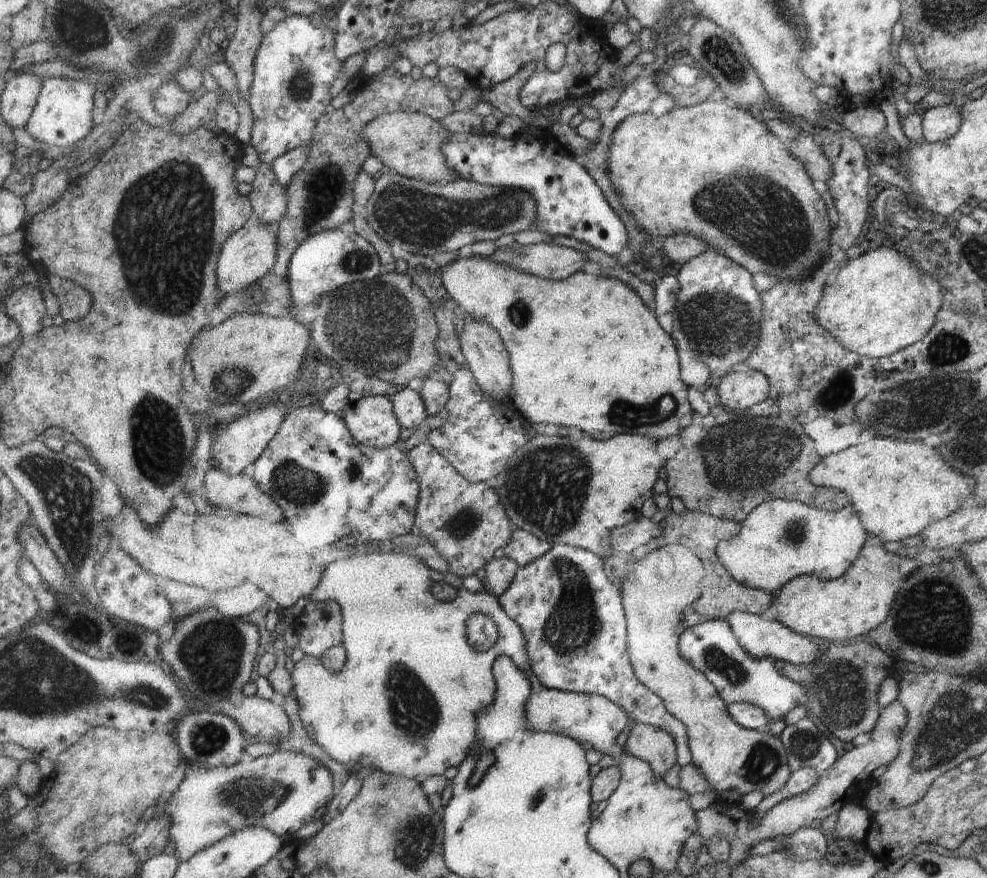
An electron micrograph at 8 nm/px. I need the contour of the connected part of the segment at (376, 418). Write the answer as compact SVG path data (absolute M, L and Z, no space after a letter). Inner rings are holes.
M352 397L341 412L358 442L366 446L389 449L402 445L404 427L396 414L391 397Z

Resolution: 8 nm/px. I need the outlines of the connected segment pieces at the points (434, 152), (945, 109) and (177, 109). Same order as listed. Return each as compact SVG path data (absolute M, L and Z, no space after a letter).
M398 111L382 114L365 126L364 133L372 146L373 155L393 172L442 186L462 179L446 160L445 144L450 138L454 138L454 132L450 132L440 119L420 111L414 113Z
M951 103L920 112L924 140L935 143L952 138L962 126L960 109Z
M178 82L165 84L154 94L156 110L162 116L170 117L171 119L183 115L195 99L197 98L193 97L192 94L188 94Z

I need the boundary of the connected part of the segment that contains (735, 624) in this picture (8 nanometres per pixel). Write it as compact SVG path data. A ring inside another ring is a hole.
M736 611L729 614L725 621L729 622L734 634L741 640L742 646L754 658L768 658L770 656L770 658L774 658L775 660L801 665L814 664L818 660L818 656L820 656L820 650L818 650L816 640L802 636L794 632L794 630L790 630L787 626L780 624L780 622L770 619L766 615L758 616Z

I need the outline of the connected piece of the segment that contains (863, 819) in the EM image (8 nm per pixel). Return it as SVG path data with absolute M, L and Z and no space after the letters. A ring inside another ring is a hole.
M849 802L838 811L838 822L832 834L836 839L864 841L870 824L871 815L864 810L864 806Z

